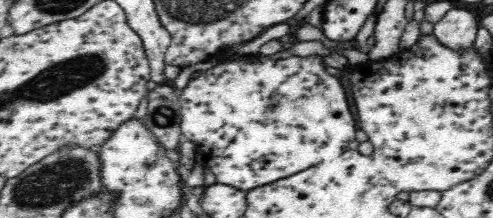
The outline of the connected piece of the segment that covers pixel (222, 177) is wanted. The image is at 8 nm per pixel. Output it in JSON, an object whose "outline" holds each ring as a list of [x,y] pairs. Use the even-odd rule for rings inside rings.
{"outline":[[[254,56],[218,63],[190,79],[186,88],[179,90],[178,99],[181,134],[196,145],[195,161],[212,172],[218,183],[249,191],[343,156],[348,143],[355,140],[357,122],[347,104],[347,92],[324,67],[320,56],[286,60]]]}

